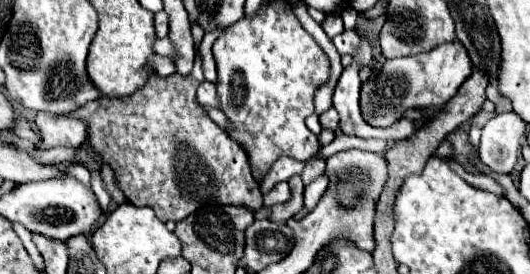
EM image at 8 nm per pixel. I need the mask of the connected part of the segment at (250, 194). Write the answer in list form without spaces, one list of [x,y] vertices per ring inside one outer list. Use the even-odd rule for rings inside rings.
[[[197,56],[193,72],[187,76],[173,74],[163,80],[155,74],[149,76],[147,84],[131,96],[105,96],[101,100],[87,102],[77,112],[71,112],[75,118],[81,118],[89,124],[89,142],[93,144],[95,152],[99,152],[115,170],[127,200],[135,206],[151,206],[161,222],[179,222],[207,202],[247,206],[251,210],[259,210],[263,206],[263,194],[251,176],[247,152],[207,116],[203,106],[197,104],[195,92],[201,82],[203,70],[201,58]]]

